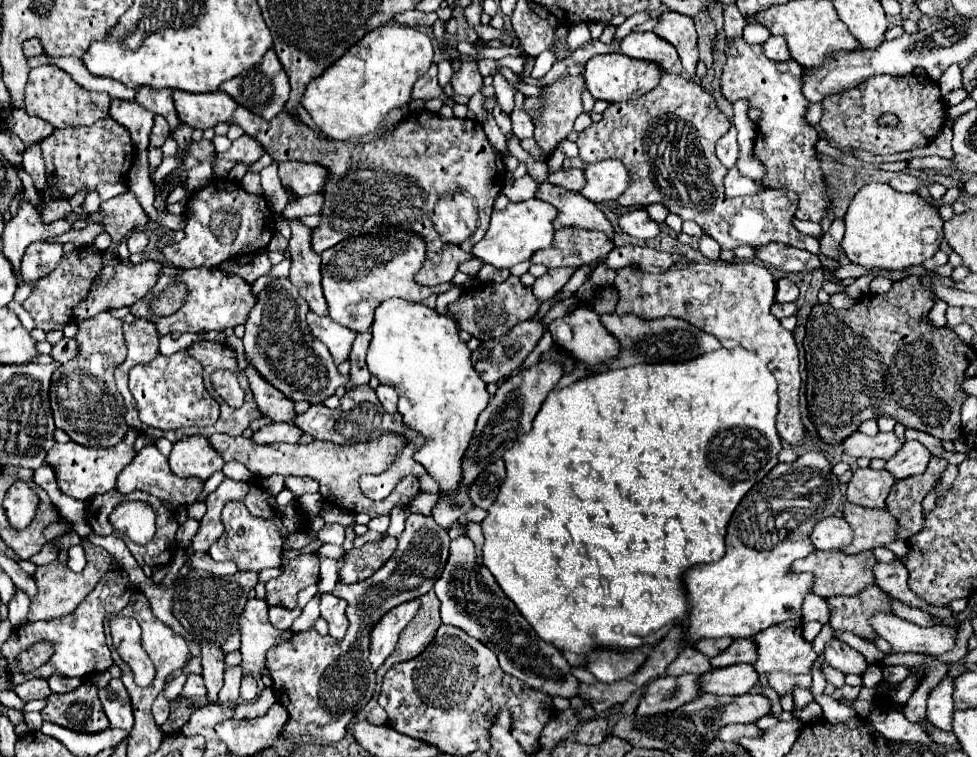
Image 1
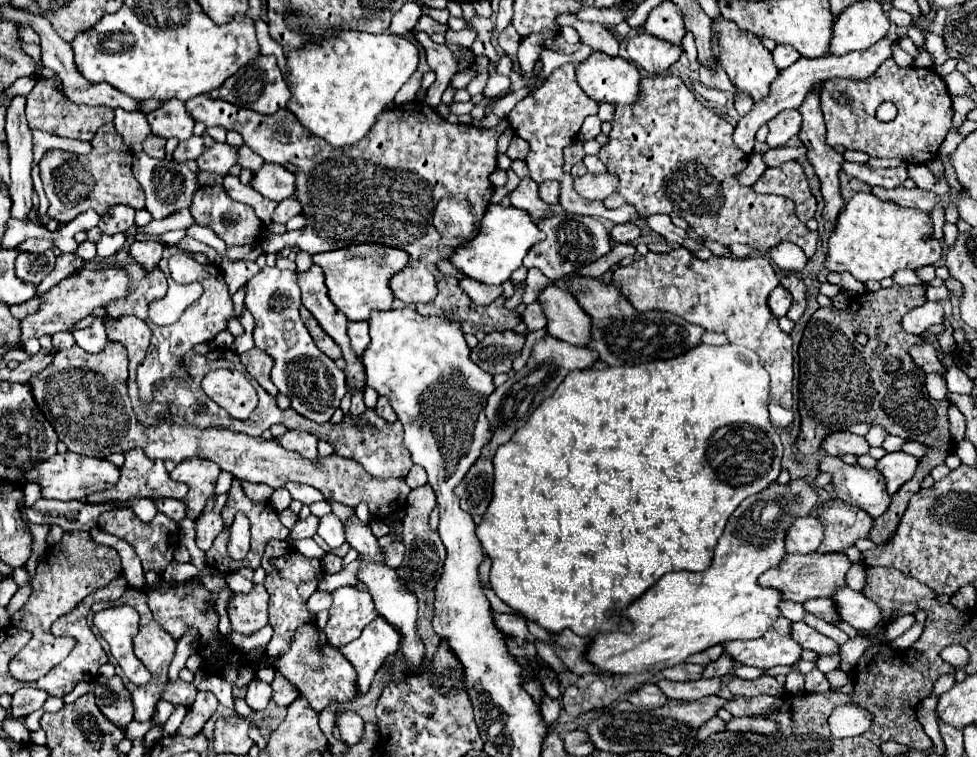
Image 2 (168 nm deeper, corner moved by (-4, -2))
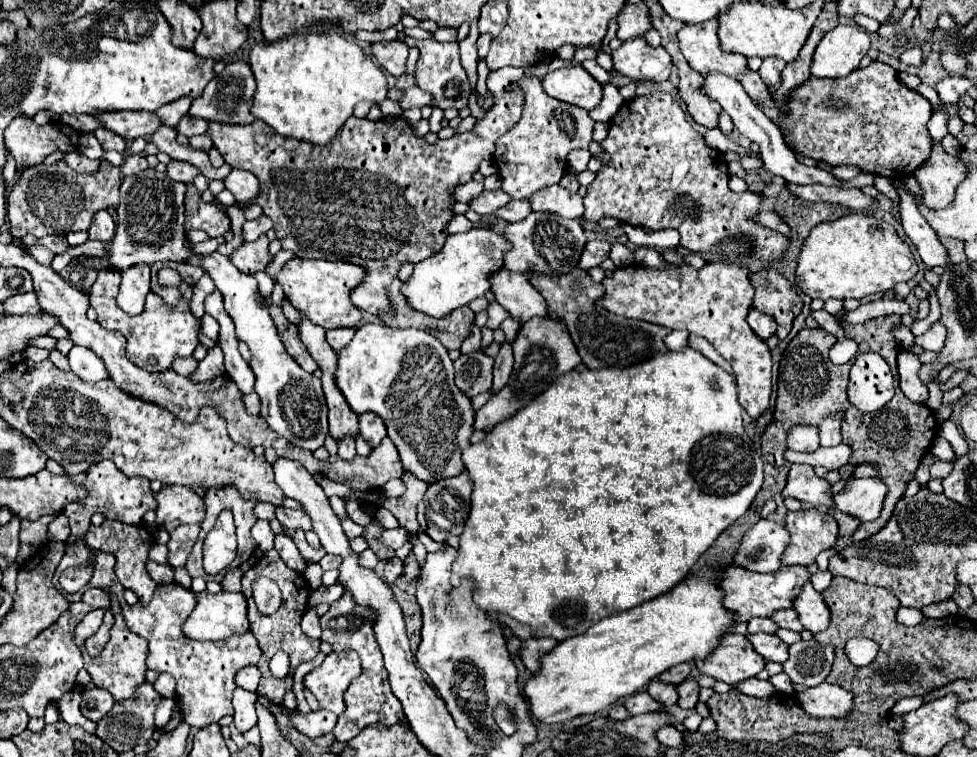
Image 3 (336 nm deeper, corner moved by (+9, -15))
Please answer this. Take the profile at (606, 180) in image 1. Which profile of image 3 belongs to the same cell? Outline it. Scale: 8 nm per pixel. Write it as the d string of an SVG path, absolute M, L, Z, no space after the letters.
M551 185L535 193L529 201L531 201L533 211L547 211L565 219L575 219L583 215L583 197L559 185Z

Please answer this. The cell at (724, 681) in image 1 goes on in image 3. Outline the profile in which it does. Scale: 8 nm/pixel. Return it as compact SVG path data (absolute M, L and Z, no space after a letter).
M639 691L639 693L631 695L631 697L627 697L623 705L627 707L627 711L631 715L639 715L639 713L649 713L649 711L663 709L663 703L651 699L651 695L647 695L647 691Z

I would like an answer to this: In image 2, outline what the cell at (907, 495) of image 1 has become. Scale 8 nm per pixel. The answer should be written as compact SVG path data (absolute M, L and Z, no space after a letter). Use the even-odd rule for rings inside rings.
M890 286L878 292L864 292L850 300L846 310L818 308L800 342L798 348L798 368L800 368L800 434L796 448L802 454L814 454L820 448L824 434L832 430L844 430L852 422L882 426L888 434L900 436L904 440L914 440L926 444L930 452L918 462L914 478L892 496L890 508L874 520L870 530L870 540L874 544L884 544L896 530L904 510L908 508L910 496L920 490L920 482L932 468L942 464L950 454L950 430L948 430L948 402L932 400L924 390L924 372L914 366L908 348L920 342L920 336L904 332L900 320L906 312L922 306L924 286ZM856 332L868 334L868 344L856 342ZM896 354L902 362L896 374L884 374L884 358Z

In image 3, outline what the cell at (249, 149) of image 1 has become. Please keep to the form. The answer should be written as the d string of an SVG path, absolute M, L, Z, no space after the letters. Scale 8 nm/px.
M171 161L167 165L167 175L175 181L181 181L181 183L191 183L197 175L199 175L199 167L191 165L191 163L183 163L183 161Z

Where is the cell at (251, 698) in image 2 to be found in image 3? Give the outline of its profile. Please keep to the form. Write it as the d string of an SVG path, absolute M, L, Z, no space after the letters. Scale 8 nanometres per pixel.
M237 687L233 691L233 707L235 707L235 727L245 733L247 729L251 729L253 725L257 725L257 713L255 713L255 701L257 695L249 693L241 687Z

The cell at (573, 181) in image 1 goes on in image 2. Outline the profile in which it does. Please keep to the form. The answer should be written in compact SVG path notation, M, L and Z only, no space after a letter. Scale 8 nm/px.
M544 182L538 184L540 190L540 198L544 198L546 204L558 204L558 182Z

